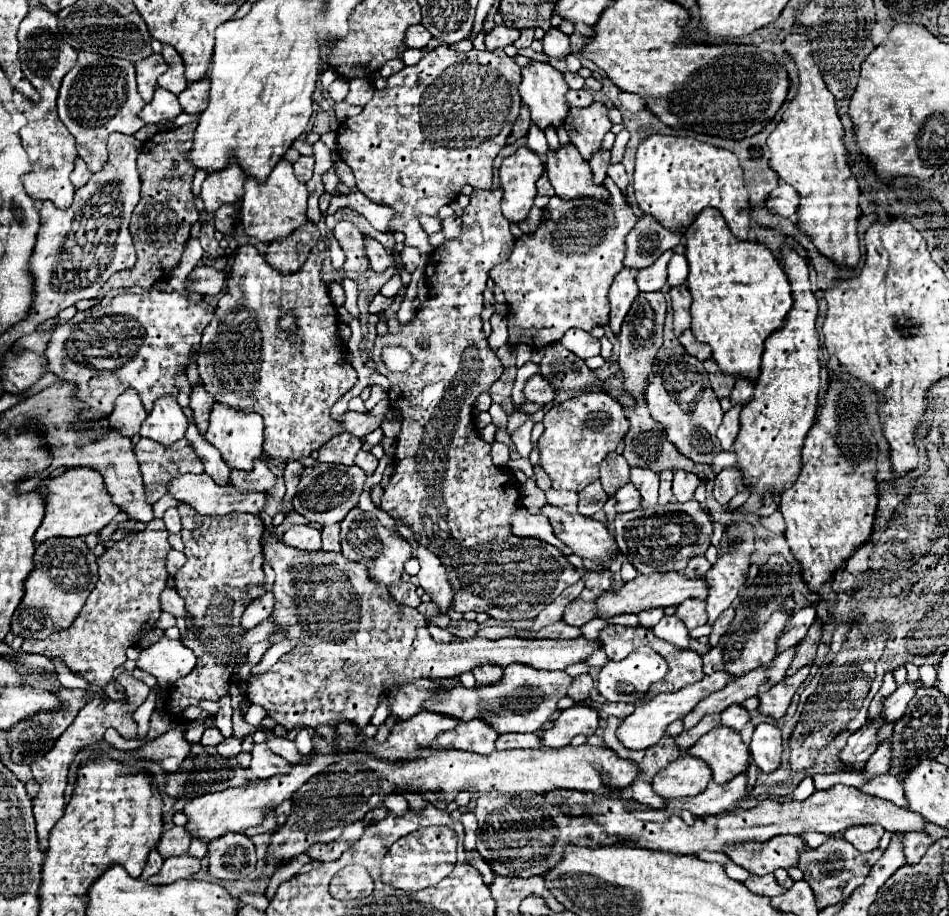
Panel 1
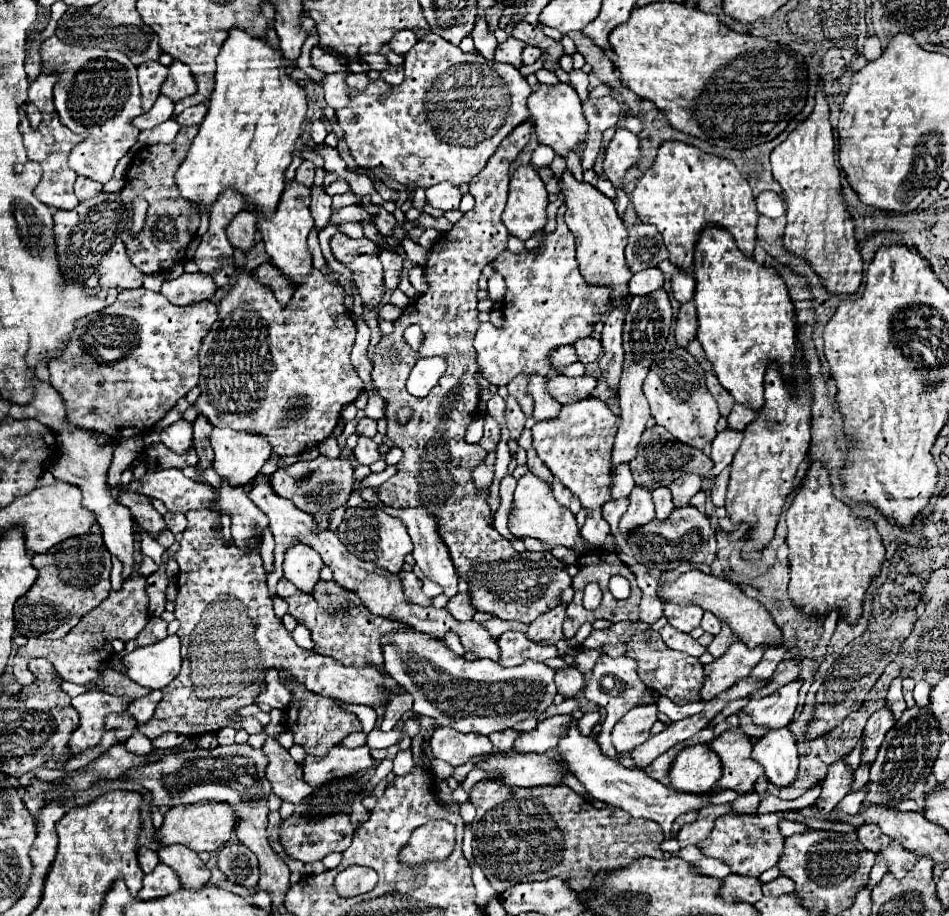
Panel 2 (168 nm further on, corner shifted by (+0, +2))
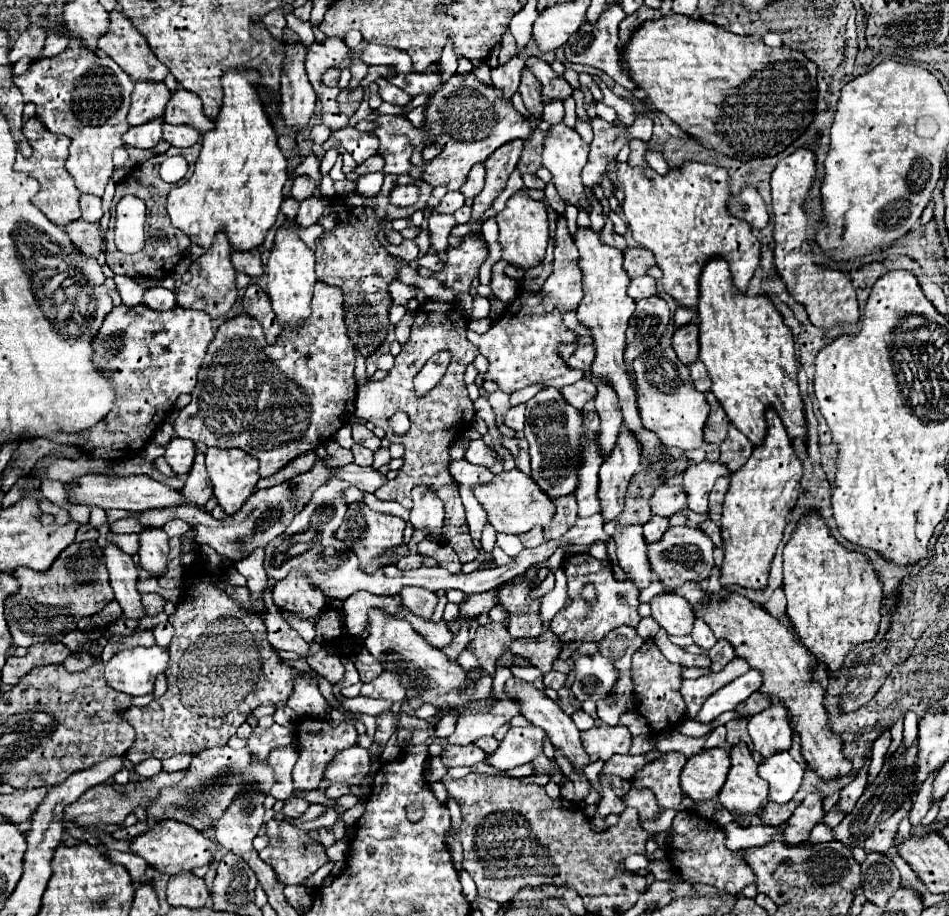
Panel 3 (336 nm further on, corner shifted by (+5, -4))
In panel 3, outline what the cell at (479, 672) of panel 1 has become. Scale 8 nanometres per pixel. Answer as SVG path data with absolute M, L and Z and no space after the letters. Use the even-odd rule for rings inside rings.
M400 605L398 607L398 613L394 613L394 615L390 615L390 613L386 613L384 611L384 615L388 615L388 617L394 617L394 619L406 619L408 623L412 623L412 627L420 633L420 635L424 635L424 639L430 643L430 645L434 645L434 647L448 647L450 643L452 643L452 639L454 639L454 633L448 629L448 625L446 625L446 621L442 619L442 621L432 621L432 619L422 619L422 617L416 617L410 609L406 609L404 605Z

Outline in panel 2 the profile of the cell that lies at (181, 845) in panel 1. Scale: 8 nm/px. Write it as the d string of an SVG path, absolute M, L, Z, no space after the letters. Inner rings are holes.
M183 845L161 847L159 859L161 863L175 869L183 889L201 889L211 879L211 871L205 869L205 863L197 857L197 853Z

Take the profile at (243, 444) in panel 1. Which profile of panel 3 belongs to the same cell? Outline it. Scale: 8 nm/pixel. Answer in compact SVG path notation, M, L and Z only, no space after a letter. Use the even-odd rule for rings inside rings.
M210 447L206 451L206 469L214 487L214 495L228 515L242 507L246 497L254 493L256 481L260 479L258 461L238 447Z

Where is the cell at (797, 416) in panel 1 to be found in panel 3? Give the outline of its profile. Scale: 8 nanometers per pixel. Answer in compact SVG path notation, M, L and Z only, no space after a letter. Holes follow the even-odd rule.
M774 409L766 411L766 423L768 431L762 443L754 447L750 459L738 471L730 473L730 487L724 499L724 511L720 521L726 553L724 563L720 567L722 585L736 583L752 589L766 587L770 563L786 527L786 515L798 499L802 461L794 453L786 427L774 413Z

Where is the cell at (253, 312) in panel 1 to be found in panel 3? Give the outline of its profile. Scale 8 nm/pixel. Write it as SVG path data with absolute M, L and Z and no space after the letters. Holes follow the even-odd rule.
M318 281L314 285L312 315L306 323L302 321L298 325L282 327L282 333L274 343L266 341L260 321L252 315L240 313L224 321L206 351L204 363L198 371L198 383L192 391L192 401L180 411L174 423L176 435L208 447L244 449L260 461L264 469L262 477L270 477L298 455L318 449L318 445L330 439L354 417L358 387L354 379L354 345L346 335L342 303L344 293L340 287L330 287Z

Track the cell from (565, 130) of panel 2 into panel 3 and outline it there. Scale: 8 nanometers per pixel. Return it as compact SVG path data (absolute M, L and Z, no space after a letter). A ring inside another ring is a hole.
M564 121L548 129L544 137L544 149L542 149L542 165L552 173L552 183L564 201L590 211L590 205L584 195L584 183L580 179L580 171L586 165L586 159L588 159L588 143L576 133L576 129L564 125Z

